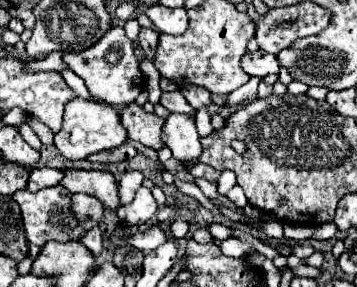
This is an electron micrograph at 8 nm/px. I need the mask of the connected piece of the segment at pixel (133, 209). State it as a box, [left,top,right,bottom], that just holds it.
[117,186,159,226]

